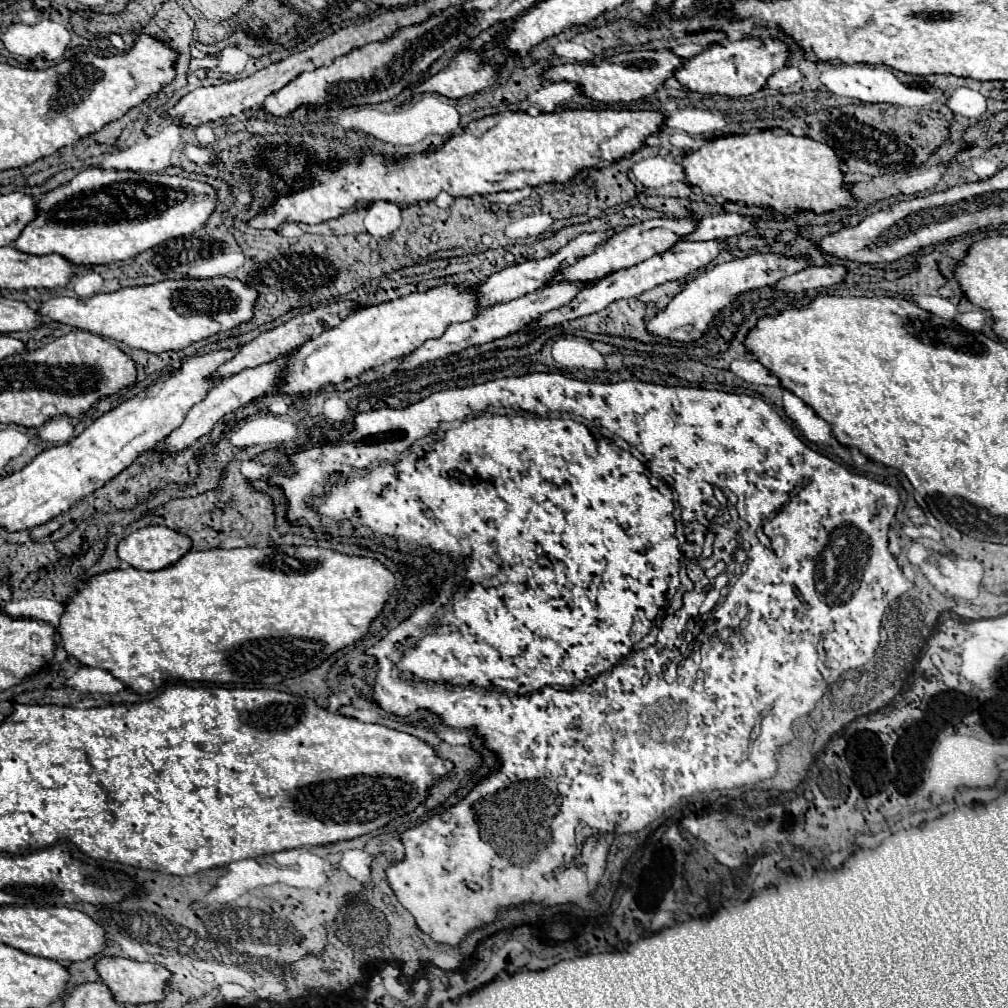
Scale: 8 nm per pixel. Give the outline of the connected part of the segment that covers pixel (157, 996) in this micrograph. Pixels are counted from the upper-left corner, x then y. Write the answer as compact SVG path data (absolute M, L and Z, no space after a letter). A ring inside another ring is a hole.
M101 958L95 968L101 974L101 980L113 992L115 1000L125 1004L125 1006L161 1002L165 998L165 986L171 978L171 972L161 964L137 962L137 960L127 960L127 958Z

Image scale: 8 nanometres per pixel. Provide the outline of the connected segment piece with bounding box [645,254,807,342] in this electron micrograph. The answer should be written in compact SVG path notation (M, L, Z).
M751 254L747 258L717 264L713 270L703 272L701 276L691 280L677 296L673 296L671 302L647 322L645 330L649 334L655 334L655 336L661 336L667 340L677 340L677 342L699 340L701 336L705 336L709 332L715 316L723 308L727 308L741 292L771 286L777 280L803 270L805 266L807 266L805 258L787 258L787 256L779 256L779 254Z

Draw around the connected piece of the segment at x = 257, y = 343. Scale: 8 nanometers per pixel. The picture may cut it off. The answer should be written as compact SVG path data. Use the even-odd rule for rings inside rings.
M335 302L335 304L329 304L329 306L319 306L319 308L313 308L309 312L303 312L303 314L297 314L295 318L291 318L289 322L273 328L273 330L267 330L263 334L259 334L255 340L251 340L249 344L243 344L237 354L227 360L225 364L221 364L213 374L211 374L211 380L221 380L221 378L229 378L233 374L239 374L247 368L257 368L261 364L267 364L287 352L293 352L297 350L305 340L311 340L311 338L317 338L323 330L327 328L333 328L339 324L339 320L343 320L345 316L349 316L351 312L351 306L355 306L353 302Z

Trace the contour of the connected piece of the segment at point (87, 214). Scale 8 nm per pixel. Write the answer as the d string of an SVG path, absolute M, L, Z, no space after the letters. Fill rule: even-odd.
M89 168L37 202L37 218L25 226L13 246L35 256L57 252L79 266L115 264L131 260L169 238L201 230L215 206L217 192L207 182L149 172Z

